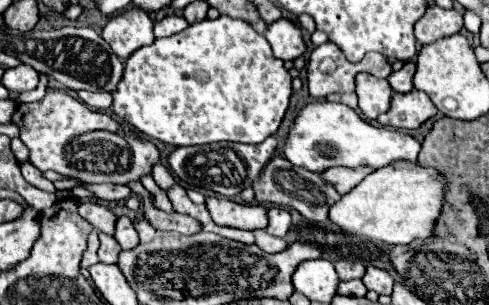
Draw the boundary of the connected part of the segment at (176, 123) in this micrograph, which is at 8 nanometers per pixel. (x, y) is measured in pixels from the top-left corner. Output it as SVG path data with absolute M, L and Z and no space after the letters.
M220 16L216 20L202 20L196 22L192 26L188 26L184 32L170 36L170 38L158 38L154 44L144 46L140 50L136 50L124 64L124 74L122 80L118 82L116 90L112 92L112 110L118 118L122 118L124 122L128 122L130 126L134 126L138 132L142 132L148 138L172 144L172 146L192 146L192 144L212 144L212 142L244 142L244 144L260 144L264 142L264 138L268 138L270 134L274 134L284 118L284 112L288 108L290 102L290 94L292 94L292 76L288 74L288 70L284 68L284 62L272 56L270 44L266 42L266 38L258 32L254 32L254 28L250 24L246 24L244 20L234 20L228 16Z

